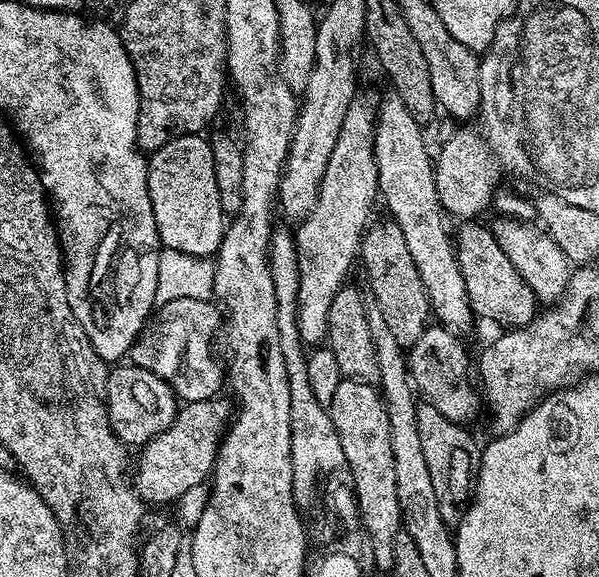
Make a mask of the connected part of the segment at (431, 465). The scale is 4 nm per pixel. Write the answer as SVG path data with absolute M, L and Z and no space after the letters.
M423 401L418 404L416 419L420 448L431 476L442 520L449 527L456 526L462 518L462 509L470 500L473 491L474 476L481 454L479 445L476 445L467 431L468 428L447 419L429 402Z

